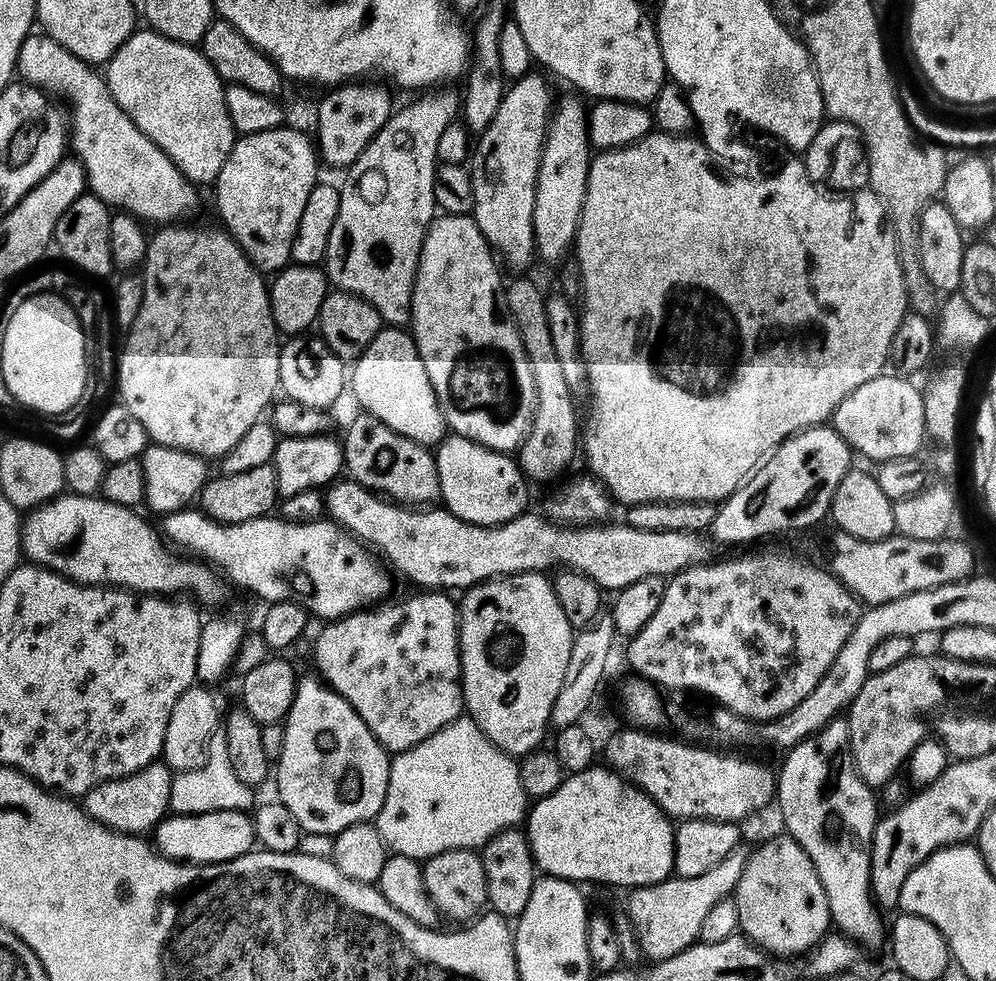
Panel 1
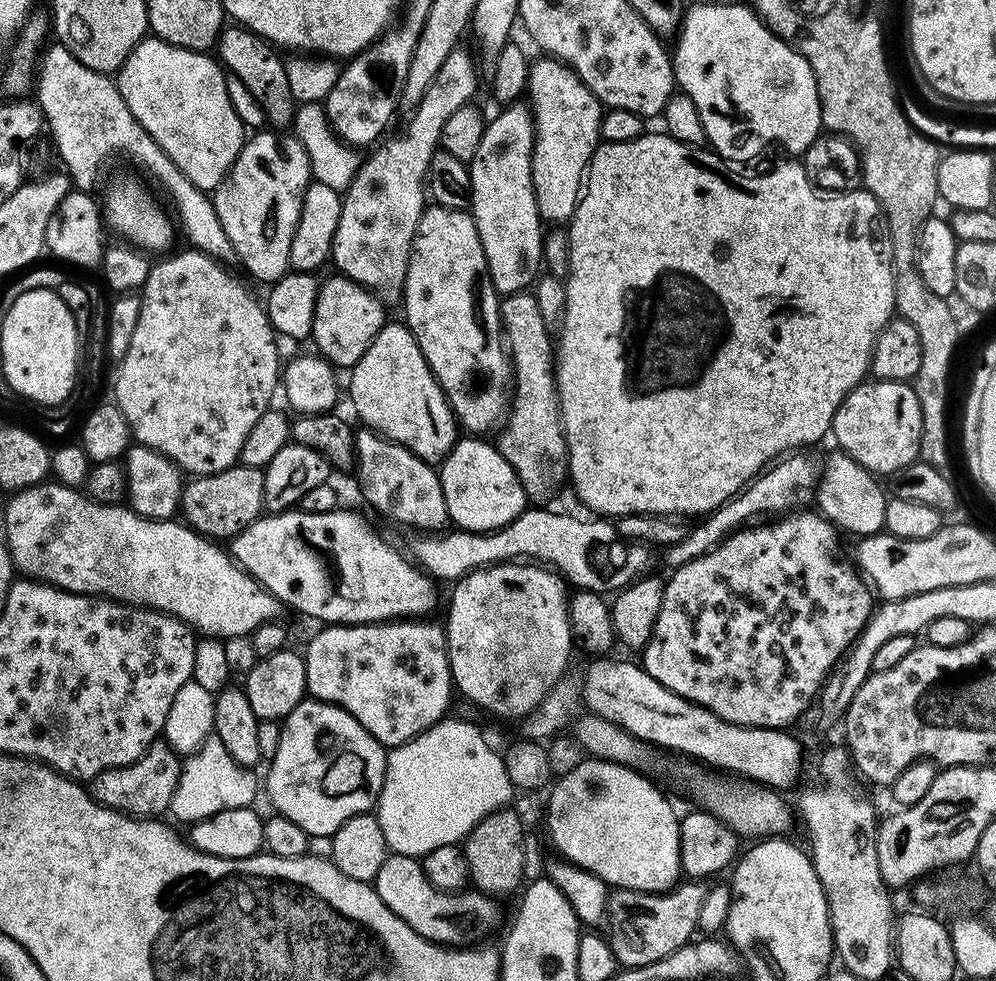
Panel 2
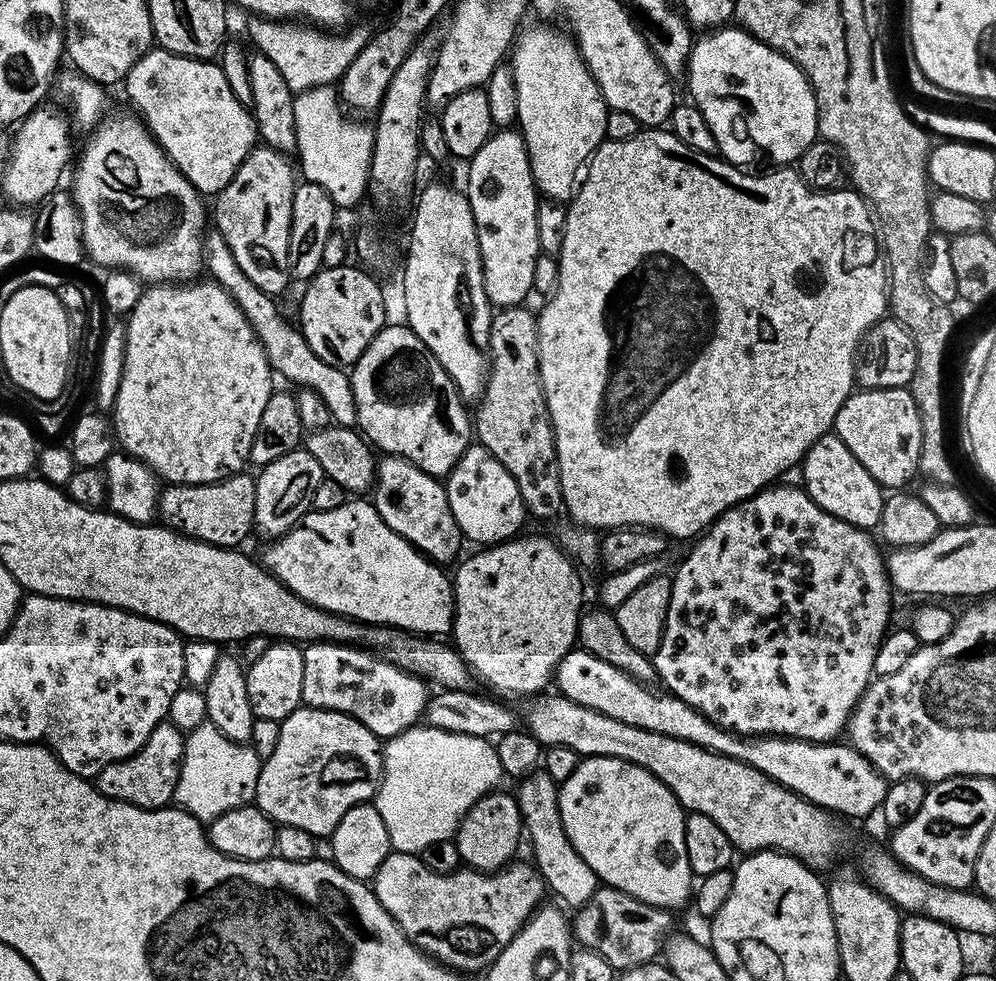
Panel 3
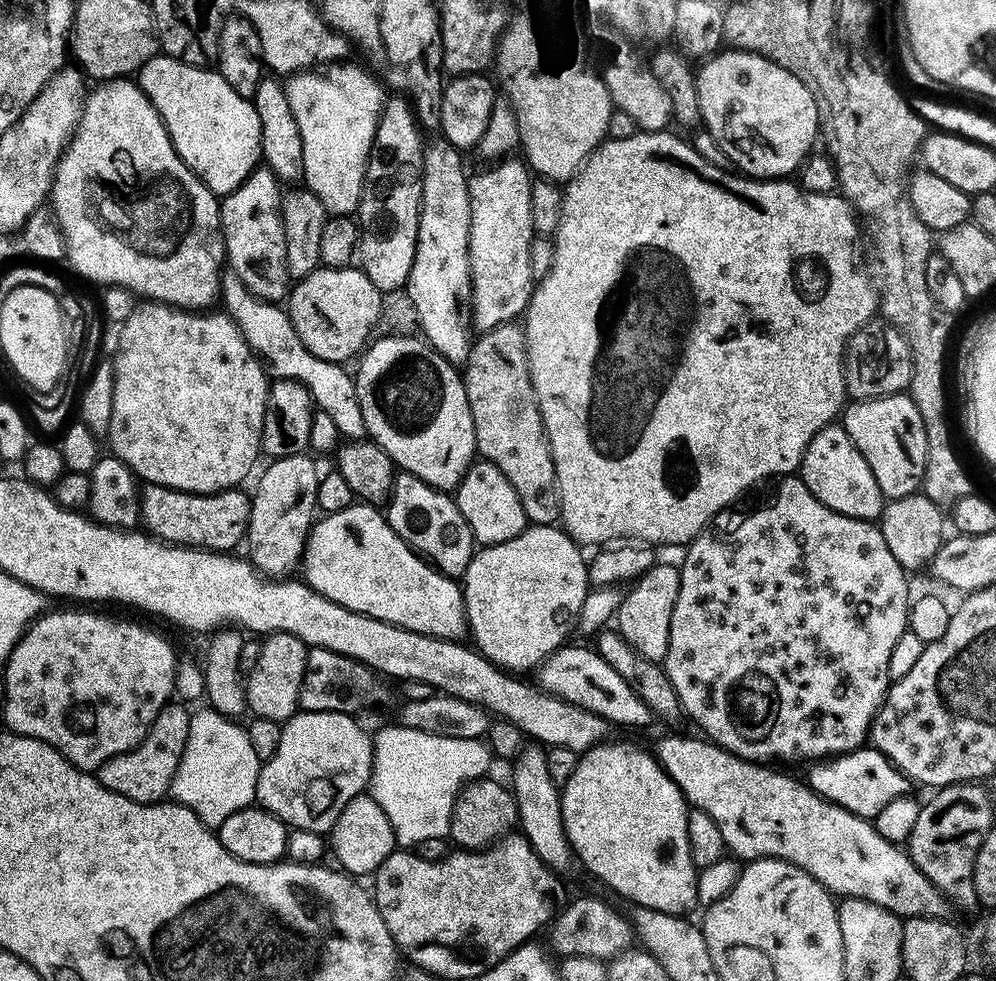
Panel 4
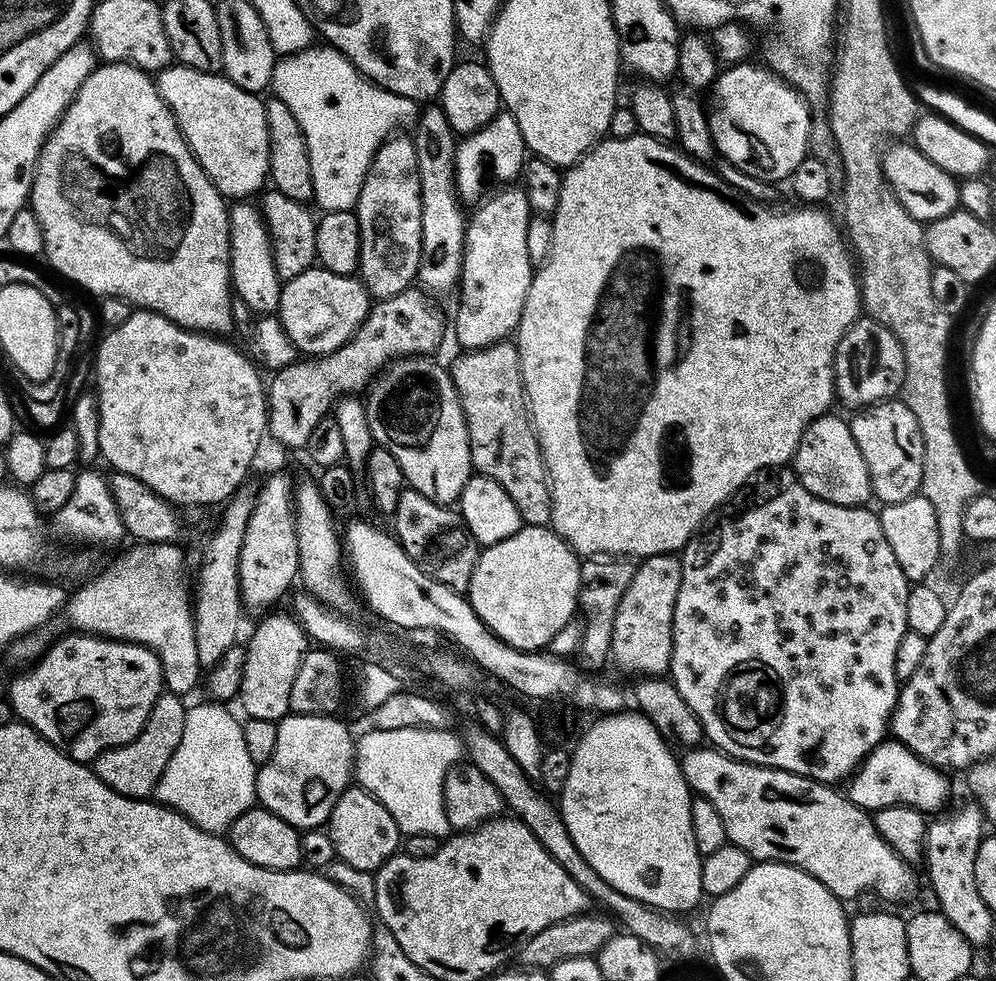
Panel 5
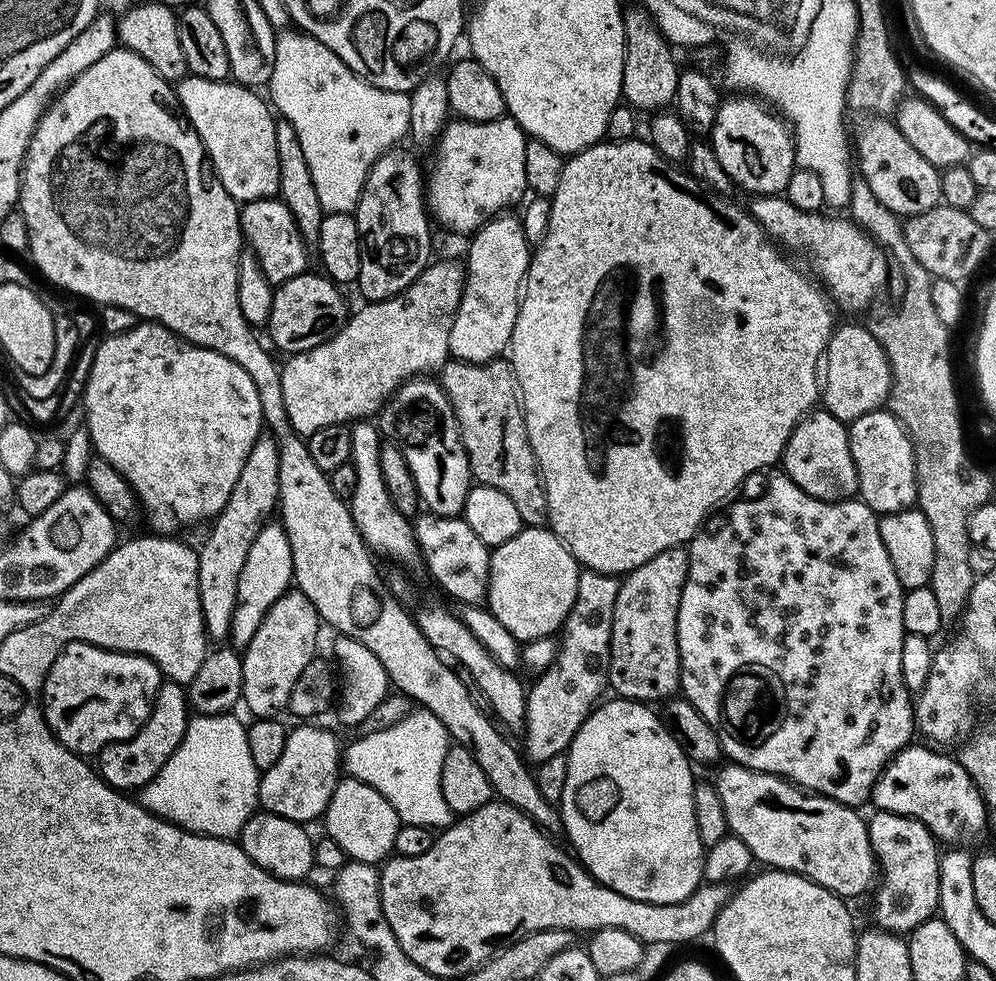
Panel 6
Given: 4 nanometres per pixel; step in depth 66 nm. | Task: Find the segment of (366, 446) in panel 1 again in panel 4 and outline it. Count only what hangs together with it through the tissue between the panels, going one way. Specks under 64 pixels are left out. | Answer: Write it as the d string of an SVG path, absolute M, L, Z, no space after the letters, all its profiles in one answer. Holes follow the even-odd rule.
M400 472L392 483L384 513L388 525L437 571L455 580L463 577L466 566L475 555L476 541L449 493L440 492L421 479Z

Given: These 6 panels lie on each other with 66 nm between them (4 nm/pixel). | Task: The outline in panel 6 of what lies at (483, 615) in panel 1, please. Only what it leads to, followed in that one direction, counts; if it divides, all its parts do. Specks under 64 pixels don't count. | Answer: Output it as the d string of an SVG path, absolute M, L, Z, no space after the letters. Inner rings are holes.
M524 526L508 541L491 549L486 607L494 614L494 618L498 618L498 622L502 622L505 632L518 642L552 636L563 629L564 619L574 606L581 571L581 565L576 563L568 547L557 538L551 528Z

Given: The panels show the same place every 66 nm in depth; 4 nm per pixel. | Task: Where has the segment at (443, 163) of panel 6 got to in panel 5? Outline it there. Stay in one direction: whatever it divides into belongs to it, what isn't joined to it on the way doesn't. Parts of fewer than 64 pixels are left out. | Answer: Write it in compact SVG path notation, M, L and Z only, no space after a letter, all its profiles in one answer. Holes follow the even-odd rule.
M501 111L482 130L463 137L456 146L456 194L461 201L479 201L485 195L484 183L488 179L512 182L521 175L526 163L524 139L518 130L518 122L507 111Z

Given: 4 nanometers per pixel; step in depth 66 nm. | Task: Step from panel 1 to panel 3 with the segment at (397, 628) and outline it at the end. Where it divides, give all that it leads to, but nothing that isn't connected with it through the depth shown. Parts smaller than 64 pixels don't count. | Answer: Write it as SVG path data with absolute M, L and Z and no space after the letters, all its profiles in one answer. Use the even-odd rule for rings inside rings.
M312 642L303 649L302 701L309 708L321 708L331 712L341 712L353 716L366 730L375 736L387 738L402 734L407 728L415 728L421 723L424 708L430 699L429 685L420 677L394 666L383 656L350 644L330 644Z

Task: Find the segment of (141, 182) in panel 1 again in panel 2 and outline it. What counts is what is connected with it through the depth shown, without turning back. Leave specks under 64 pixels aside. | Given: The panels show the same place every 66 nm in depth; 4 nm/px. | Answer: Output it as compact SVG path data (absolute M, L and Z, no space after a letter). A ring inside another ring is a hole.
M58 42L50 44L43 49L38 60L38 71L34 76L34 100L39 104L50 132L52 128L56 152L65 164L63 167L73 185L80 190L91 189L91 184L95 182L96 175L107 162L108 156L115 152L133 156L172 199L172 204L176 207L175 219L183 235L184 232L188 235L188 240L192 243L189 245L214 257L225 266L231 265L236 260L236 251L234 246L230 246L230 238L226 238L226 230L222 230L222 222L218 222L218 214L209 193L196 186L182 170L178 170L178 166L170 162L170 158L157 146L154 138L150 138L148 131L134 118L134 114L130 114L130 106L126 106L111 75L82 66L82 62L78 62L78 58L74 58L74 54L66 50L66 46Z

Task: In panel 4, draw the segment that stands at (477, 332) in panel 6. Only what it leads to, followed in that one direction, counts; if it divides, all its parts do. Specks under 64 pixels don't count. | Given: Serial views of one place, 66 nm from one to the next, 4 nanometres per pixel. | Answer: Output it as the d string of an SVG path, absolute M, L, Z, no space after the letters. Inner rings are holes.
M504 158L493 163L496 164L493 168L473 175L468 182L472 199L468 243L472 279L470 324L480 332L488 332L499 324L511 324L523 317L534 287L530 270L530 242L534 238L530 196L534 180L519 159L512 159Z

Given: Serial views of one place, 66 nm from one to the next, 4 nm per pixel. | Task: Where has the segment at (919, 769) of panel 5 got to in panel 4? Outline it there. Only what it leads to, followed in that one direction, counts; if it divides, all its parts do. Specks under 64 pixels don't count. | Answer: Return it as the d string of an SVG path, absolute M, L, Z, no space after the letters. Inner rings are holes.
M871 746L858 747L853 752L845 752L843 756L825 758L809 768L812 768L806 775L809 788L864 820L872 820L888 802L909 791L909 778Z

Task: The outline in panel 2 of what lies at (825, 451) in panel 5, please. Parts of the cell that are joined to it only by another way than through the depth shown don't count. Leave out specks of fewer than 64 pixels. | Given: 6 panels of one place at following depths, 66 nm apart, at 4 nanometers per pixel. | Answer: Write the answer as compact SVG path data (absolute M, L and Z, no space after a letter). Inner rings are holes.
M836 450L829 460L825 459L820 473L820 482L816 486L815 503L818 505L818 511L826 520L832 521L837 529L853 532L853 537L875 536L877 532L884 528L884 519L886 518L886 506L888 500L884 492L880 489L880 484L873 473L867 472L862 465L854 458L850 458L843 450Z

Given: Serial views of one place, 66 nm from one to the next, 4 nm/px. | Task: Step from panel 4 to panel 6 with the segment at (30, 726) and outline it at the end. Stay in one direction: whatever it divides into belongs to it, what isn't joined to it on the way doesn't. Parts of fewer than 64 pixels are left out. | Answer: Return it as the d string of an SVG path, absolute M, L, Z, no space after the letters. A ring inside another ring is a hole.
M68 644L45 678L44 717L62 746L92 758L106 746L130 738L144 725L161 683L160 668L148 657L92 644Z

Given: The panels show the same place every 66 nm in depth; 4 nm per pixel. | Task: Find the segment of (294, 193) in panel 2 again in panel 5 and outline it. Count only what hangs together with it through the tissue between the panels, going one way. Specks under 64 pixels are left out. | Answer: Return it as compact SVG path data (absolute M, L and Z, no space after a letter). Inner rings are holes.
M236 202L228 209L229 216L229 270L231 272L231 291L235 299L246 302L257 317L279 313L280 289L282 281L274 266L272 257L272 239L268 236L268 228L264 217L255 203Z

